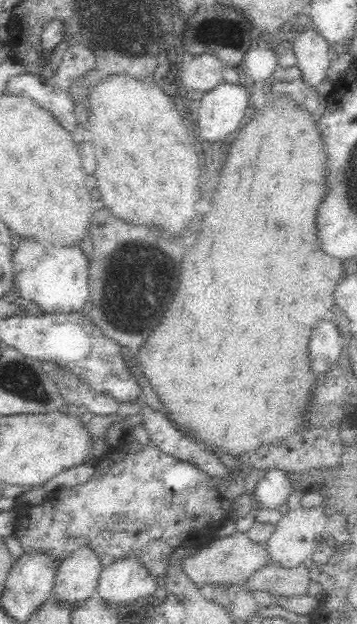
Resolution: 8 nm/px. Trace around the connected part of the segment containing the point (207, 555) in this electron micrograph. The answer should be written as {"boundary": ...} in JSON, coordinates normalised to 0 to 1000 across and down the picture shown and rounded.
{"boundary":[[[658,849],[641,859],[619,859],[580,872],[571,878],[555,880],[546,889],[529,891],[513,897],[515,912],[560,938],[580,933],[658,933],[681,934],[734,907],[756,901],[759,891],[745,870],[714,869],[703,865],[697,854]]]}

